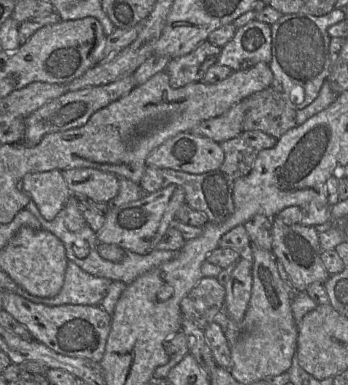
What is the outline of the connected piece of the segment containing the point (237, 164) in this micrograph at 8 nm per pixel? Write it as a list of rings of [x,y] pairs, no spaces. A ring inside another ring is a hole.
[[[243,131],[237,137],[220,143],[225,159],[220,170],[234,181],[250,173],[258,154],[273,148],[277,139],[261,131]]]

